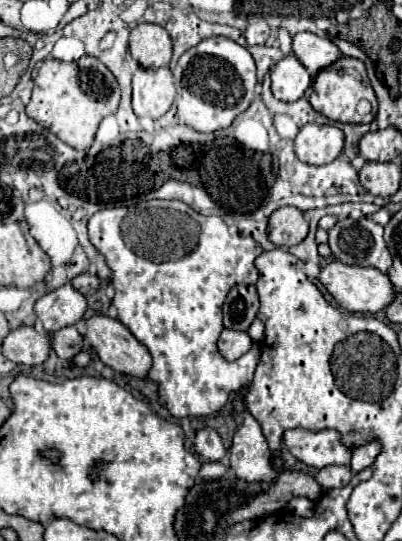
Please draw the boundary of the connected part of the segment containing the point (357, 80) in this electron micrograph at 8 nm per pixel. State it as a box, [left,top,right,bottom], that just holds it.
[309,56,377,124]

